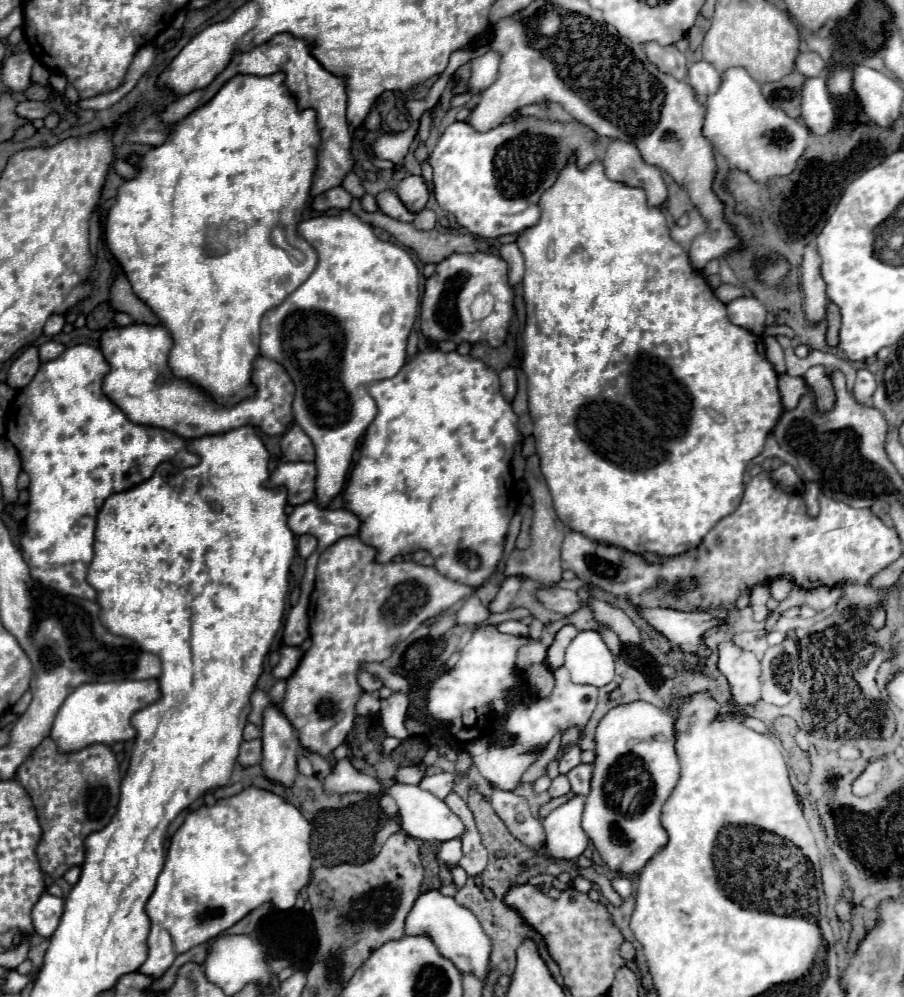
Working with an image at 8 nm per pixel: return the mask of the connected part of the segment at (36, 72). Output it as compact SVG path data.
M36 62L34 68L32 68L32 80L48 88L48 76L50 76L50 72L48 72L40 62Z

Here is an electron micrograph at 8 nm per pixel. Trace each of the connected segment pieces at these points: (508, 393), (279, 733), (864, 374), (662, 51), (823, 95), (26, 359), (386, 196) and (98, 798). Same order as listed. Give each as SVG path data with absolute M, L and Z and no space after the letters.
M506 366L500 372L500 384L502 384L502 394L506 400L512 400L516 394L516 372L512 366Z
M268 706L264 712L264 726L262 726L262 772L268 780L282 784L286 788L290 788L294 784L294 778L298 774L296 768L296 760L298 760L298 738L294 738L294 728L292 724L286 720L286 716L276 708L276 706Z
M864 368L858 370L858 376L856 376L856 384L854 384L852 396L854 396L860 404L870 404L874 390L876 390L876 382L874 382L872 372L868 372L868 370L864 370Z
M656 42L644 44L644 52L652 64L664 74L670 74L678 80L686 78L686 56L676 48L676 46L660 46Z
M824 76L804 80L802 118L814 134L826 134L836 126L836 110L828 94Z
M28 346L22 350L22 354L12 362L10 370L8 370L8 386L12 386L14 390L24 388L26 384L30 384L30 380L34 378L34 374L40 368L40 358L38 358L38 348Z
M392 190L378 192L376 194L376 204L378 204L378 210L384 212L386 216L390 216L390 218L396 218L400 222L412 222L414 220L414 214L404 208L400 198Z
M48 736L20 764L14 778L30 794L44 830L36 850L44 874L54 878L64 876L68 868L84 862L84 838L100 830L100 822L108 822L116 812L120 772L114 752L106 744L92 744L76 752L60 752L56 742Z

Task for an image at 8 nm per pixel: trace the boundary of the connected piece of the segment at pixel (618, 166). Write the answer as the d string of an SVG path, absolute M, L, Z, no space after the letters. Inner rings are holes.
M610 140L602 164L608 178L618 178L632 188L644 188L650 206L664 204L668 192L662 172L656 166L646 164L632 142Z

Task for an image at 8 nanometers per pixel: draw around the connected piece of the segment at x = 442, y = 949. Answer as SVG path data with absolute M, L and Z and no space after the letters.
M430 888L426 892L420 892L416 898L416 904L412 906L412 912L406 918L406 934L408 936L428 936L438 952L452 960L456 968L464 974L476 974L478 978L486 978L488 974L488 958L490 958L490 938L480 928L480 922L476 916L466 910L464 906L456 904L454 898L446 898L440 894L440 890Z

